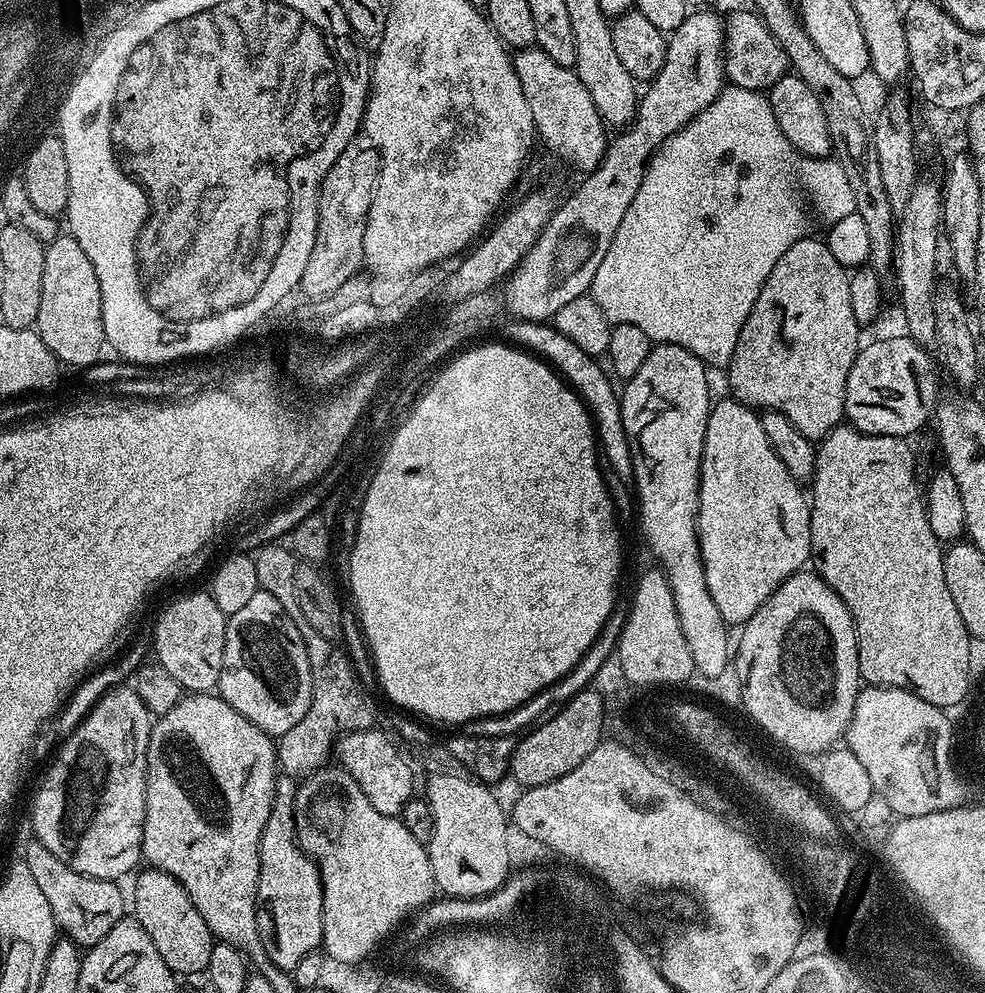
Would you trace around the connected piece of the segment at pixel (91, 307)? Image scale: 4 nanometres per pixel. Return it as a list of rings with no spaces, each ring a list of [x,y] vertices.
[[[71,234],[57,235],[44,249],[44,265],[42,266],[42,303],[38,306],[38,318],[35,329],[40,333],[42,342],[52,351],[61,365],[73,364],[79,370],[88,368],[98,361],[98,350],[104,338],[102,322],[102,290],[98,286],[98,274],[94,274],[94,262],[86,258],[82,246]]]

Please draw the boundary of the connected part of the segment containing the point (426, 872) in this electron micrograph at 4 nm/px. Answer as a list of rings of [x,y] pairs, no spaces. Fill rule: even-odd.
[[[325,766],[299,781],[294,822],[300,848],[315,862],[320,872],[324,907],[322,952],[329,961],[363,965],[372,951],[373,955],[413,913],[431,903],[437,895],[427,847],[415,840],[400,816],[387,816],[374,810],[370,798],[362,794],[362,786],[350,778],[346,769]]]

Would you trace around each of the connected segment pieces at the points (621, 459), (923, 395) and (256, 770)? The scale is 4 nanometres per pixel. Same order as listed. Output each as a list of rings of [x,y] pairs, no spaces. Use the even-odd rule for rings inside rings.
[[[515,318],[509,319],[507,322],[509,324],[504,328],[505,337],[503,336],[503,339],[509,345],[521,350],[527,350],[529,353],[535,354],[545,361],[548,359],[549,362],[547,361],[547,363],[553,369],[556,367],[557,370],[555,369],[555,371],[561,377],[564,375],[565,378],[563,377],[563,379],[569,385],[571,385],[570,383],[573,384],[571,387],[574,389],[575,395],[583,401],[589,413],[594,417],[594,431],[598,437],[599,447],[602,449],[603,459],[606,461],[606,464],[606,459],[608,459],[608,464],[616,471],[618,479],[626,480],[626,482],[631,481],[632,455],[630,454],[630,446],[626,438],[624,423],[622,422],[620,398],[617,389],[612,389],[611,382],[613,383],[613,381],[610,379],[605,365],[597,357],[586,354],[586,350],[574,346],[574,342],[570,342],[570,338],[566,338],[566,334],[562,334],[551,323],[539,320],[517,320]]]
[[[899,334],[900,336],[888,336],[885,340],[876,340],[873,344],[865,343],[863,347],[857,351],[854,358],[854,366],[850,366],[850,378],[846,378],[846,402],[844,403],[844,415],[847,423],[853,428],[857,428],[860,432],[865,432],[868,436],[902,436],[905,438],[912,438],[912,435],[923,426],[924,423],[929,423],[930,417],[933,415],[934,409],[938,403],[936,395],[940,392],[940,376],[936,373],[936,366],[938,370],[937,361],[934,359],[925,345],[912,339],[907,334]]]
[[[184,694],[174,706],[174,710],[159,717],[152,725],[150,746],[148,747],[148,777],[146,778],[146,818],[144,819],[144,846],[142,856],[151,867],[170,874],[186,890],[190,902],[202,914],[202,922],[212,931],[213,937],[219,943],[229,944],[244,953],[250,961],[251,967],[268,968],[270,958],[266,954],[264,944],[258,934],[256,921],[256,895],[258,894],[258,854],[262,842],[262,830],[266,830],[266,822],[270,818],[270,810],[276,793],[278,779],[278,761],[276,758],[276,744],[273,737],[268,736],[254,722],[242,718],[234,706],[230,706],[219,694]]]

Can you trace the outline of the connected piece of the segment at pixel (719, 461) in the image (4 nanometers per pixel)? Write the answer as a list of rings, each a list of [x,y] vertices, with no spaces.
[[[725,398],[711,405],[706,422],[704,453],[700,467],[700,509],[696,515],[696,530],[700,533],[700,557],[704,563],[706,586],[718,614],[725,624],[743,626],[790,578],[809,563],[810,546],[809,497],[800,489],[801,481],[786,470],[782,458],[770,446],[766,430],[762,430],[757,409],[738,400]]]

